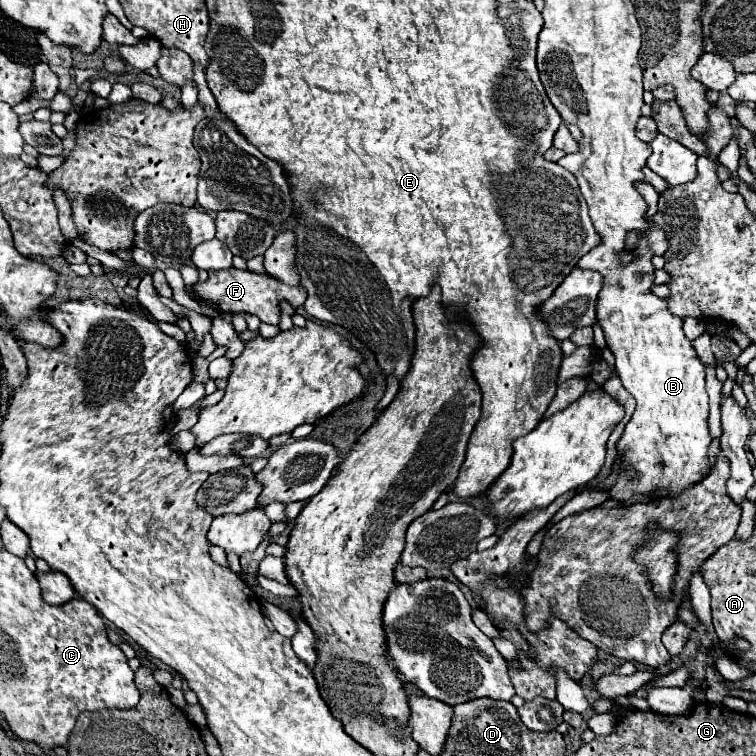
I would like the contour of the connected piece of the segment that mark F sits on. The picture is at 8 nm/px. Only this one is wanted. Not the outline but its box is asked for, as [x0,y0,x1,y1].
[194,268,308,324]

